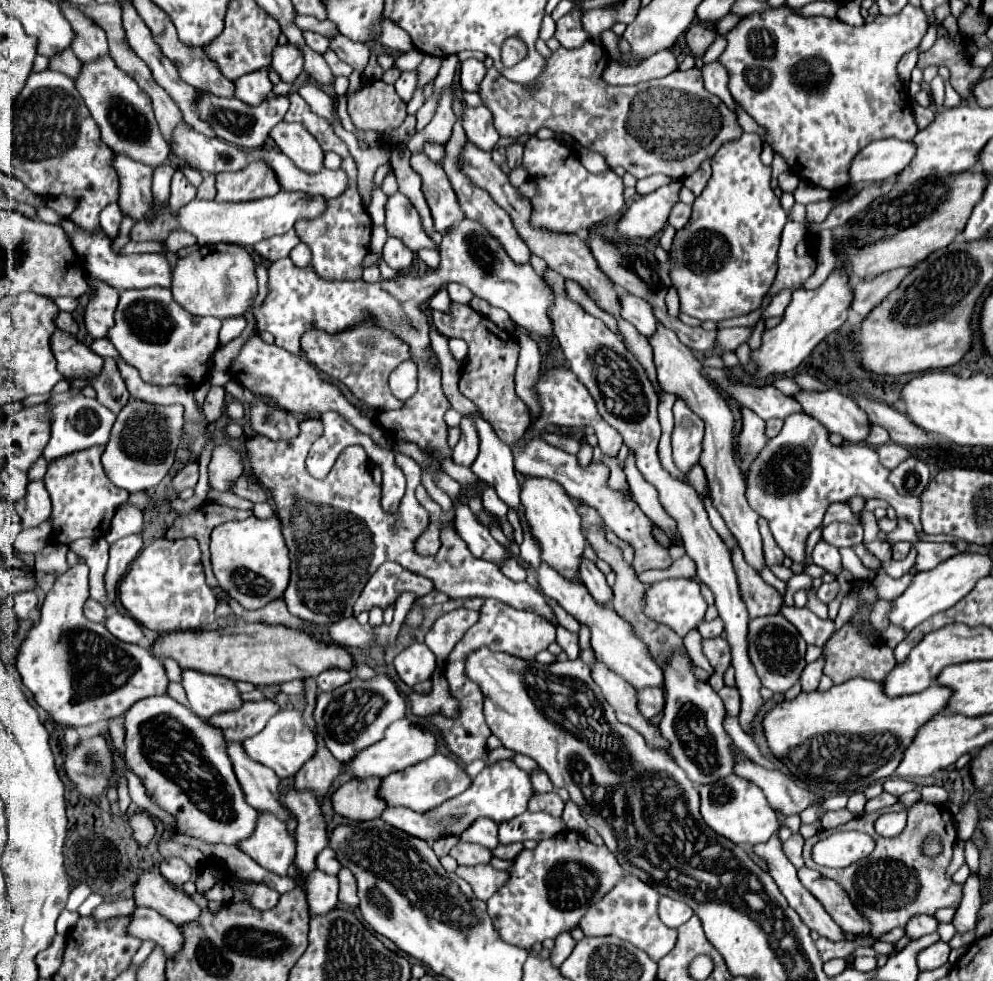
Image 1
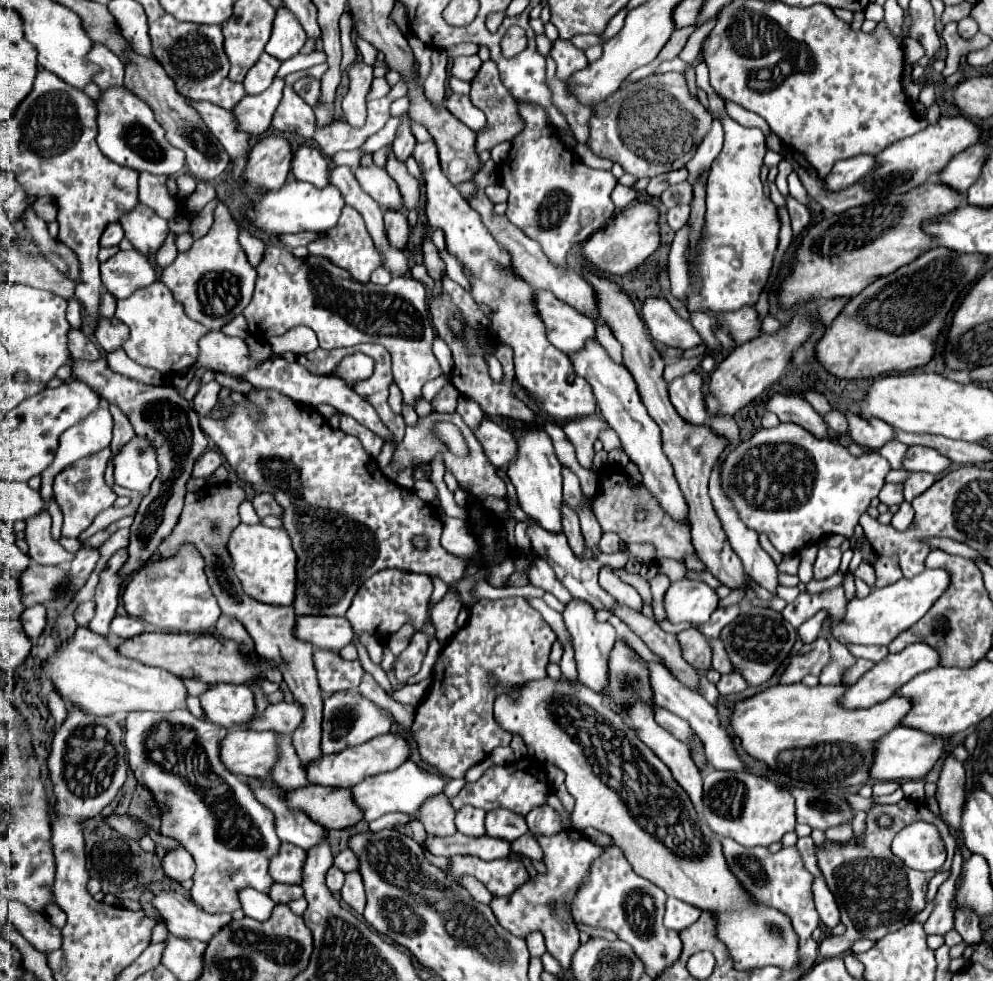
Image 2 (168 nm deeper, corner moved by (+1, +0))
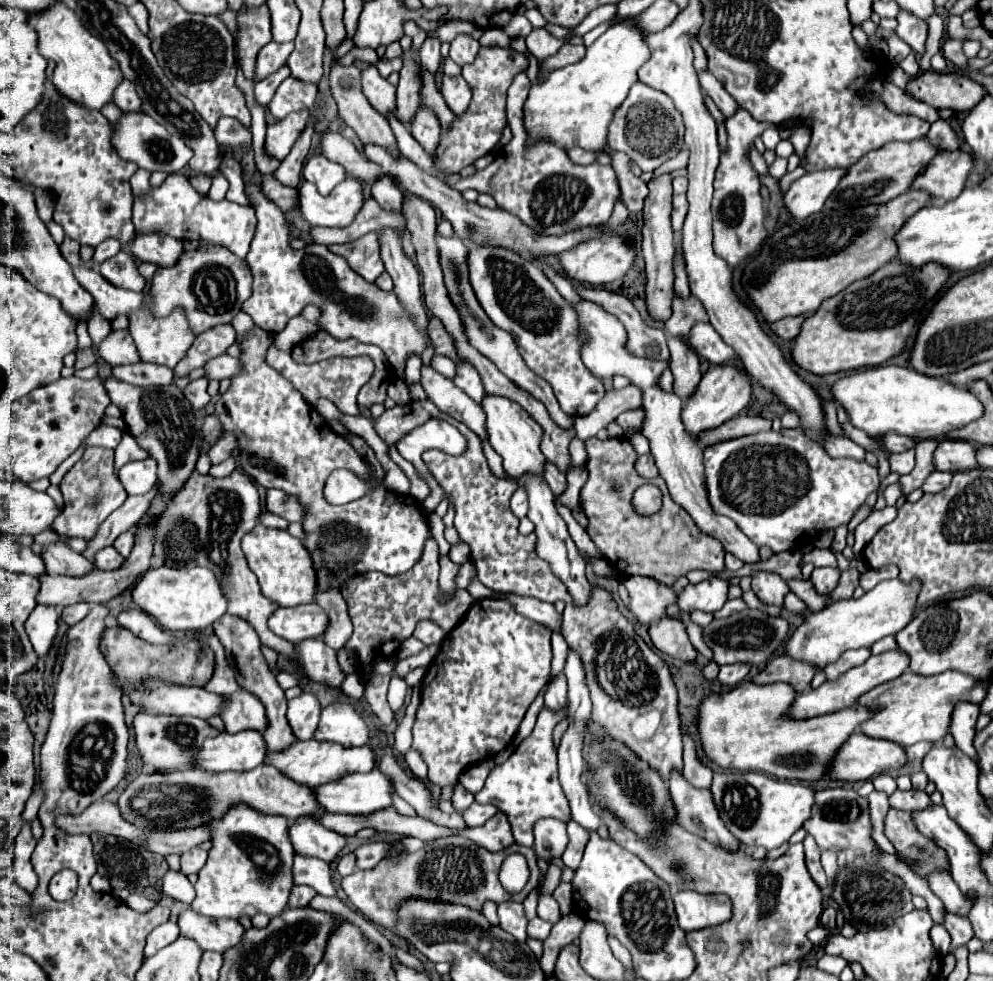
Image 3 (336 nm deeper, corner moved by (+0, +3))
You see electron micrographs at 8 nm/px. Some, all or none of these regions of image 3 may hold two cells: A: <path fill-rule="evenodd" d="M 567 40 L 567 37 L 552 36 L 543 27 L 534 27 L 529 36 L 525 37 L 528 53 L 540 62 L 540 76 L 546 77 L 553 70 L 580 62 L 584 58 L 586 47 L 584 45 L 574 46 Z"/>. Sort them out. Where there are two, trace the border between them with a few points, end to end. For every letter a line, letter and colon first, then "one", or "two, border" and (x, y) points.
A: two, border (566, 40), (554, 53), (540, 63)

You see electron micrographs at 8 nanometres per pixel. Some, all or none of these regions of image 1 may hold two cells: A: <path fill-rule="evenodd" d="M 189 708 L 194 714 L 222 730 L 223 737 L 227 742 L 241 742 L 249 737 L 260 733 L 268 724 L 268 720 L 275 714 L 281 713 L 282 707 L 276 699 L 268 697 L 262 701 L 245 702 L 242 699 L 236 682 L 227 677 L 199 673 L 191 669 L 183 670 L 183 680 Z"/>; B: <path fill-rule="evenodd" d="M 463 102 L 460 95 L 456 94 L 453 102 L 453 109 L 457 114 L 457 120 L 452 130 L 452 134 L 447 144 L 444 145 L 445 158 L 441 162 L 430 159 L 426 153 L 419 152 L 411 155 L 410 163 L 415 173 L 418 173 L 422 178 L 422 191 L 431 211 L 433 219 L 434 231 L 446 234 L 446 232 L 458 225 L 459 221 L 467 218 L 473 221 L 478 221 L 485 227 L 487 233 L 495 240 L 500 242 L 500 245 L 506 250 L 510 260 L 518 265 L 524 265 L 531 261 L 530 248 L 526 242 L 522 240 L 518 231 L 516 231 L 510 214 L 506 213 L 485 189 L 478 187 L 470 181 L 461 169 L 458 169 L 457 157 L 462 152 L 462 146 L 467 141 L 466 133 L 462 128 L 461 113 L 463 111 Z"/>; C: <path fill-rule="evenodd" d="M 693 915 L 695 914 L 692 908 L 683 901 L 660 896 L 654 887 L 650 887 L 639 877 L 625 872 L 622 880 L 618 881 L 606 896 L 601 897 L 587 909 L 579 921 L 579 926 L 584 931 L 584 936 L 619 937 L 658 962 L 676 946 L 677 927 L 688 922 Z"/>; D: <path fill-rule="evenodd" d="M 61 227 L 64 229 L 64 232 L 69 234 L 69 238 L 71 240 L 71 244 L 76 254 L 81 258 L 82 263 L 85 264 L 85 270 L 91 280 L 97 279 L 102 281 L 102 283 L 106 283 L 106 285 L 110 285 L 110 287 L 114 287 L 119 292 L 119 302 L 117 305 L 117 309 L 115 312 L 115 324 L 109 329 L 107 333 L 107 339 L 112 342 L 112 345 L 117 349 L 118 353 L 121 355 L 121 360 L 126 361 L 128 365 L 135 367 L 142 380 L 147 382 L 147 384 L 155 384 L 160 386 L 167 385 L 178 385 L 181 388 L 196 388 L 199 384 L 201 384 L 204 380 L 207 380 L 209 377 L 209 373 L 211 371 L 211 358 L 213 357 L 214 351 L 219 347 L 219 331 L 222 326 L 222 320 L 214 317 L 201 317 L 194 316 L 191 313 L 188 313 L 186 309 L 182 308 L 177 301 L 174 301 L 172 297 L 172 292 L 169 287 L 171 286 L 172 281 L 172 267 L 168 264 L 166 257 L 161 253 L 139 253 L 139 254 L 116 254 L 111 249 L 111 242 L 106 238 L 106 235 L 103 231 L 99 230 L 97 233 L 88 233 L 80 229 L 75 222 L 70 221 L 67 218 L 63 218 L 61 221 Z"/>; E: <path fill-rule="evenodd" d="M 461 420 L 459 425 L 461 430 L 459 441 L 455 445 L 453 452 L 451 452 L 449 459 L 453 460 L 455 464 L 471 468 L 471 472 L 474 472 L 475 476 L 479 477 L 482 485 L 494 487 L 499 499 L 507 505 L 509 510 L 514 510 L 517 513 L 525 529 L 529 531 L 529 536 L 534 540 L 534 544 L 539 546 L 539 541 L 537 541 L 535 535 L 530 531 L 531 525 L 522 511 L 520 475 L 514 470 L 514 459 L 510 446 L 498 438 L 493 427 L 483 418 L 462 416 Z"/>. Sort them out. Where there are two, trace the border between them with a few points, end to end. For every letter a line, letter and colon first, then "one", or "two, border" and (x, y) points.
A: two, border (244, 701), (238, 708), (217, 712), (207, 720)
B: two, border (441, 162), (441, 167), (465, 217)
C: two, border (661, 896), (657, 904), (658, 917), (667, 926), (676, 929)
D: two, border (168, 288), (154, 285), (145, 288), (131, 288), (119, 292)
E: two, border (471, 416), (478, 437), (478, 451), (470, 465), (471, 467)

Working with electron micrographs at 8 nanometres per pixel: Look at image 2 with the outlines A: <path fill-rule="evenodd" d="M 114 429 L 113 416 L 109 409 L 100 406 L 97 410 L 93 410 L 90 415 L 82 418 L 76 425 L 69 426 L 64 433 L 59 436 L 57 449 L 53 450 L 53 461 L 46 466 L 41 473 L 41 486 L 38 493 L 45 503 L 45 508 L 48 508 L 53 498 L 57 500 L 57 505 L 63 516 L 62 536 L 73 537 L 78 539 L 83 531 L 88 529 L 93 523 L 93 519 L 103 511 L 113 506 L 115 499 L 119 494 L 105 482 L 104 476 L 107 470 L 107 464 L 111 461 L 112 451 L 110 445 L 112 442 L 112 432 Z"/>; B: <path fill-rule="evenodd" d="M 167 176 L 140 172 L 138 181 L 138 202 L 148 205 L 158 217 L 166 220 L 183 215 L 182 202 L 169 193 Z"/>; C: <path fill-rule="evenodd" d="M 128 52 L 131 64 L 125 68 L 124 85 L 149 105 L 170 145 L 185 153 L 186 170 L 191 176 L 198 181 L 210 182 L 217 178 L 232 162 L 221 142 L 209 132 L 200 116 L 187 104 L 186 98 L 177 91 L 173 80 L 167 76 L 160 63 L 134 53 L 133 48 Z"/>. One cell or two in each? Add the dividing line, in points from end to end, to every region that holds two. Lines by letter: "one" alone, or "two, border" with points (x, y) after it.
A: two, border (109, 448), (105, 447), (81, 456), (63, 468), (52, 482), (54, 497)
B: one
C: one

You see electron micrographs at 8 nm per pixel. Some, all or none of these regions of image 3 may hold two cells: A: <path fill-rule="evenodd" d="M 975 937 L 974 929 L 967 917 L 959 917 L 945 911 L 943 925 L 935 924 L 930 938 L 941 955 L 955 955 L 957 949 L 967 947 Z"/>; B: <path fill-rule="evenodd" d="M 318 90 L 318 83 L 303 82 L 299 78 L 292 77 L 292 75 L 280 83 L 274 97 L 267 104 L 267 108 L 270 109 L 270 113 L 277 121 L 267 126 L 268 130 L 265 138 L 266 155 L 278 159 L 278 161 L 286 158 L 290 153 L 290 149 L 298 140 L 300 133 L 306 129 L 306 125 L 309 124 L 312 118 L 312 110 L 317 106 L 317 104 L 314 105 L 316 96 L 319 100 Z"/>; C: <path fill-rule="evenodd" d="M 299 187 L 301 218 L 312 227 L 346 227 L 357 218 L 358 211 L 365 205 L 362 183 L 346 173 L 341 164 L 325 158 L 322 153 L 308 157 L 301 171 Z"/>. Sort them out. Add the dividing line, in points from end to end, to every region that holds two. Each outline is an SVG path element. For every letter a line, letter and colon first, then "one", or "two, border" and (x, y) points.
A: two, border (943, 924), (950, 937), (947, 954)
B: two, border (311, 110), (305, 108), (291, 111), (284, 118), (277, 121)
C: two, border (349, 175), (327, 196), (323, 196), (309, 181), (302, 180)

